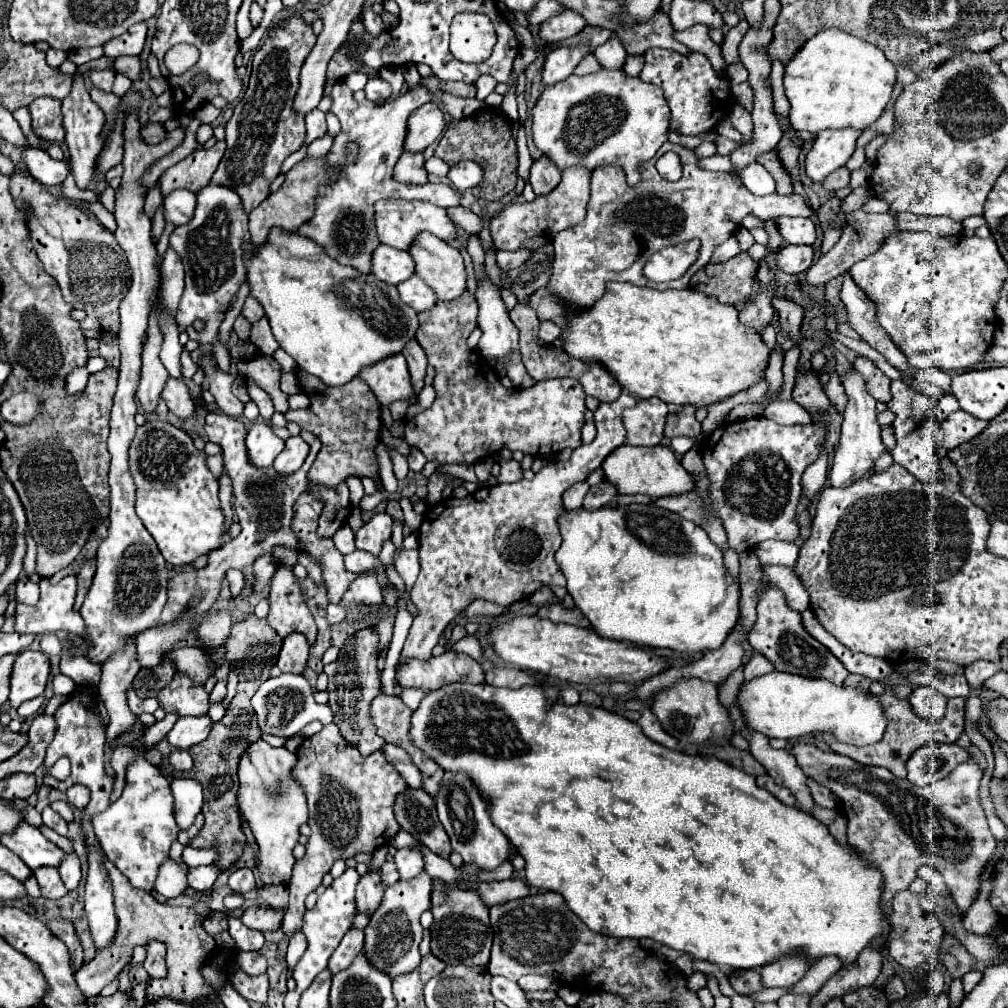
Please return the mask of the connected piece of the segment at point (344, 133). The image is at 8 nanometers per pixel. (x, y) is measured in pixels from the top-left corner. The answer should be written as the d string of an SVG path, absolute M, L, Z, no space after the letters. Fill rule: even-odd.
M336 81L332 87L332 113L340 119L340 133L334 139L334 145L328 155L328 165L342 167L340 179L332 185L320 187L320 195L316 199L316 213L310 221L298 227L300 235L306 235L320 243L330 257L338 263L348 263L358 267L358 271L370 271L370 255L378 245L378 237L374 235L374 203L380 199L420 199L430 201L438 207L454 207L460 205L460 193L454 191L450 185L444 183L426 183L426 185L410 185L398 183L394 179L394 165L400 159L406 143L408 133L408 117L422 107L424 103L432 101L432 93L428 87L418 83L410 87L404 95L400 93L394 101L386 101L382 105L364 101L356 103L352 99L352 91L346 87L344 81ZM348 141L358 141L360 151L356 159L348 165L346 163L346 145Z

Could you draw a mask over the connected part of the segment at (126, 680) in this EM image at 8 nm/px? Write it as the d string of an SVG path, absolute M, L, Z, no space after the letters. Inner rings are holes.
M134 639L126 643L126 651L118 651L114 659L108 659L102 665L98 693L108 713L108 725L106 725L108 743L116 741L122 733L130 731L136 723L136 715L128 707L126 693L138 671L140 667L138 661L134 659Z

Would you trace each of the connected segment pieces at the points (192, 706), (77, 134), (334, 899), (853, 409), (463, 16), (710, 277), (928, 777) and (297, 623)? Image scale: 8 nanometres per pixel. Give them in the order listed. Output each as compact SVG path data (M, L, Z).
M182 673L174 675L166 689L158 693L158 699L166 713L178 711L180 715L206 715L210 705L204 687L190 683Z
M74 73L72 75L72 91L68 93L66 99L62 99L62 119L64 119L64 131L66 131L66 143L68 143L68 155L72 161L72 171L76 177L76 185L80 189L92 189L98 195L104 191L106 187L106 179L102 181L94 181L94 163L98 153L102 151L102 137L100 131L104 127L104 113L98 109L98 105L90 99L88 89L84 85L84 75L82 73Z
M346 869L342 877L334 879L330 887L326 887L326 891L318 897L314 909L306 911L304 915L304 935L308 939L308 949L304 953L304 957L298 961L296 969L292 971L292 977L296 979L298 987L296 987L296 995L300 995L302 991L306 991L314 977L324 971L328 967L328 959L334 953L334 949L340 945L344 933L350 929L354 915L356 915L356 883L358 883L360 875L356 873L356 869Z
M854 365L844 373L842 385L844 385L846 395L848 395L848 407L844 411L840 445L838 445L838 451L834 455L832 469L830 469L830 485L840 487L840 489L850 487L854 481L862 479L864 473L874 467L876 459L886 451L886 447L880 439L880 423L876 421L876 407L874 407L876 399L866 391L866 381L856 371Z
M458 13L450 25L450 51L464 53L464 45L494 45L496 33L482 13Z
M742 251L724 263L708 263L696 271L690 279L690 287L724 305L740 307L752 295L758 265L748 251Z
M928 743L916 749L914 755L908 759L908 781L916 787L932 785L950 775L950 771L954 771L960 763L966 763L970 759L972 757L968 749L956 743Z
M278 565L270 593L270 613L268 613L268 625L280 635L286 637L288 633L304 633L310 643L316 639L316 625L314 617L304 601L302 587L298 579L292 573L290 565Z

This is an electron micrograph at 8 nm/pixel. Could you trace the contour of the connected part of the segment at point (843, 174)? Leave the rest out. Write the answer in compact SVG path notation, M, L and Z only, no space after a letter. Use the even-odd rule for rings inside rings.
M840 167L822 181L822 187L828 191L838 191L838 189L844 189L848 181L850 181L850 171L846 167Z

